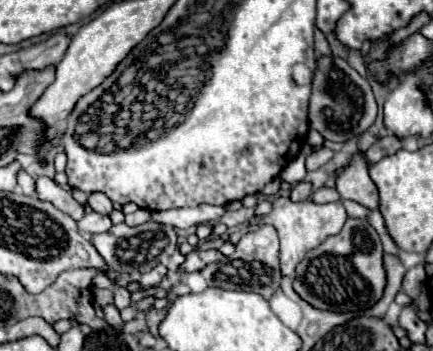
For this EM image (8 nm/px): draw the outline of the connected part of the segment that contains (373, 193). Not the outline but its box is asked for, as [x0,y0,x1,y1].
[337,154,379,210]

